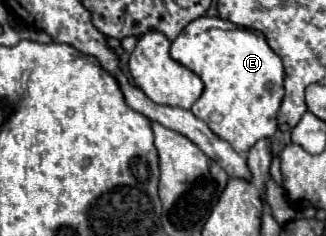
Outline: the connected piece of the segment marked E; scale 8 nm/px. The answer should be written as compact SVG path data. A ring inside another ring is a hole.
M200 17L188 23L182 29L182 33L172 41L170 55L178 63L194 71L204 83L204 91L200 99L192 105L192 113L198 119L202 119L222 141L228 141L234 151L246 153L256 141L272 137L276 133L278 129L276 113L284 97L284 85L282 85L284 67L282 67L282 59L268 47L260 31L242 29L220 17Z

